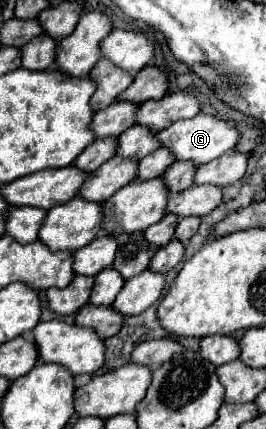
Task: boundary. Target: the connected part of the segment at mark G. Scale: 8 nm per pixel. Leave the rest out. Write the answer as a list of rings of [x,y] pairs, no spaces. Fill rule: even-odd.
[[[198,114],[190,120],[174,122],[172,126],[158,132],[158,138],[160,138],[162,146],[170,148],[176,154],[178,160],[194,160],[196,164],[206,164],[206,162],[212,162],[212,160],[220,158],[222,154],[234,150],[238,138],[240,138],[240,132],[228,120],[216,118],[210,114]]]

